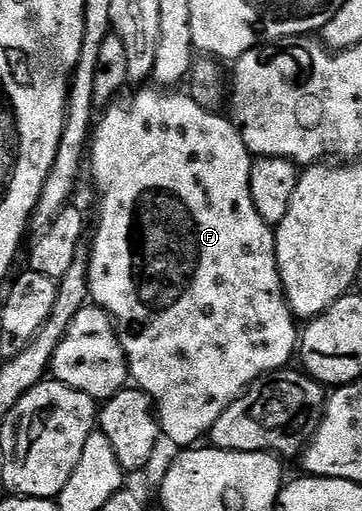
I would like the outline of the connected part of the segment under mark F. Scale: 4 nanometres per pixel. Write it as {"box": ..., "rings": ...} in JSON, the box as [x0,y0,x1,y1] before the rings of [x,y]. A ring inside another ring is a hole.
{"box":[86,89,301,449],"rings":[[[139,89],[135,95],[135,100],[126,107],[125,104],[115,101],[106,108],[107,111],[103,116],[98,116],[97,122],[93,127],[93,134],[89,139],[89,167],[91,163],[91,175],[95,178],[95,187],[99,190],[99,224],[95,227],[95,236],[91,239],[91,259],[86,260],[87,264],[87,294],[90,302],[106,311],[113,320],[113,326],[119,336],[119,344],[121,349],[125,353],[127,358],[127,373],[130,382],[134,384],[138,390],[143,391],[148,398],[151,399],[153,404],[154,414],[159,420],[159,429],[161,435],[169,437],[170,440],[175,441],[179,448],[190,449],[200,442],[199,439],[210,432],[211,426],[217,421],[217,417],[221,417],[221,413],[225,413],[225,409],[229,409],[229,405],[233,405],[233,401],[238,395],[243,394],[244,391],[250,387],[253,381],[257,381],[262,375],[268,375],[271,371],[282,371],[288,366],[287,363],[297,351],[297,344],[301,338],[300,332],[295,331],[297,326],[297,320],[291,313],[291,308],[287,305],[287,298],[283,296],[283,282],[279,276],[279,266],[277,265],[277,253],[275,252],[275,233],[272,224],[267,223],[253,205],[253,197],[251,196],[251,190],[249,189],[249,177],[251,176],[251,165],[253,162],[253,156],[249,148],[245,145],[245,141],[241,141],[239,131],[235,128],[234,123],[230,118],[224,117],[222,114],[214,111],[206,111],[201,109],[197,102],[193,101],[187,93],[181,93],[181,95],[171,95],[175,93],[164,93],[162,90],[154,89],[155,91],[143,91],[147,89]]]}

